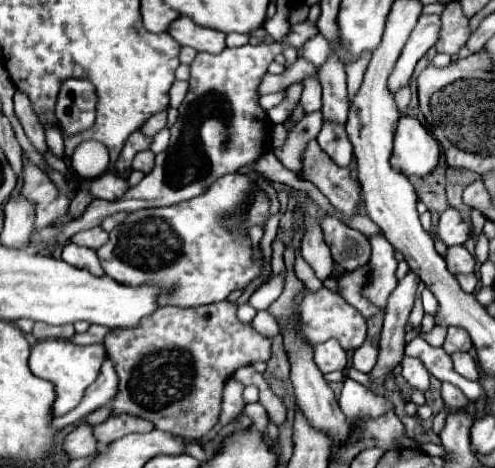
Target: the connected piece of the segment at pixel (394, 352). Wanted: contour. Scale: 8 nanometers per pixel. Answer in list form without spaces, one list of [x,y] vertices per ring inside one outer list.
[[[409,271],[403,279],[399,279],[397,287],[389,295],[387,309],[385,309],[385,325],[381,333],[381,351],[375,369],[369,373],[375,383],[383,383],[387,371],[391,371],[401,359],[405,349],[405,325],[409,319],[409,313],[413,309],[415,291],[419,285],[419,275],[415,271]]]

